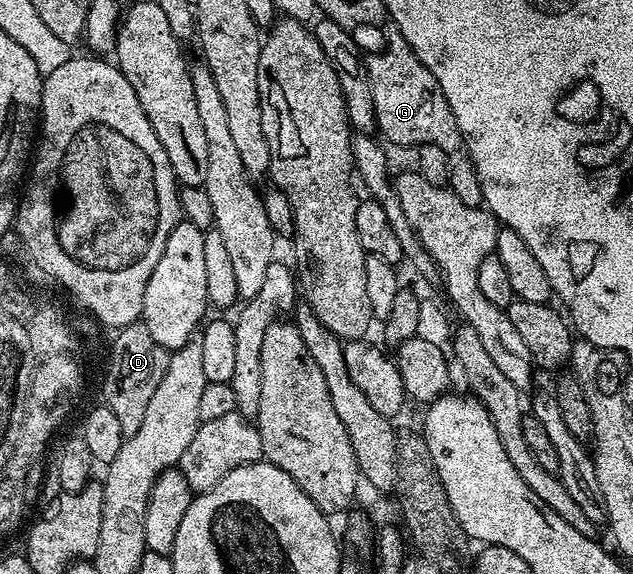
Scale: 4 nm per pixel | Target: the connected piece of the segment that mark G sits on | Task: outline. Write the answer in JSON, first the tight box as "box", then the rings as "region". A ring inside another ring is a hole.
{"box":[367,23,463,154],"region":[[[389,23],[384,29],[385,50],[367,61],[367,76],[375,103],[376,132],[382,133],[393,145],[434,145],[443,147],[445,153],[456,154],[456,149],[460,150],[463,145],[459,123],[455,123],[455,115],[435,75],[423,67],[419,55],[411,51],[397,25]]]}

